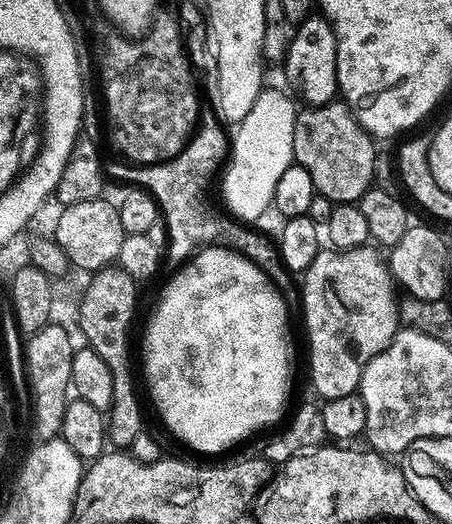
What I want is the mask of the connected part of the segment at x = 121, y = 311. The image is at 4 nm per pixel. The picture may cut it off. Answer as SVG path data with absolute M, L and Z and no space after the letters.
M120 267L98 269L88 279L89 286L81 297L77 321L81 324L84 344L111 367L111 383L115 383L113 406L107 410L107 437L114 446L129 447L143 432L141 426L141 401L133 390L133 369L129 366L129 324L137 313L138 282Z

